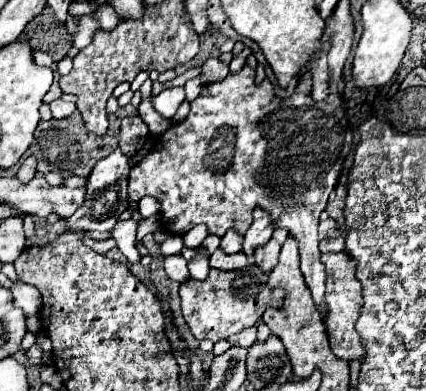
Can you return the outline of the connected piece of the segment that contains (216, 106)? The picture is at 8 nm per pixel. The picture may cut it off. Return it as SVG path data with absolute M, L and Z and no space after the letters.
M245 66L237 74L229 74L225 80L205 84L201 94L191 102L189 116L171 126L157 138L153 150L141 160L129 174L129 200L139 202L143 196L153 196L161 202L163 224L171 234L183 236L197 224L205 224L209 234L223 236L229 228L245 234L251 224L251 212L255 206L271 212L275 228L287 228L299 242L301 272L313 294L317 310L327 316L325 306L325 266L321 264L321 252L317 248L317 224L319 214L325 210L327 198L333 192L343 160L351 148L351 128L345 112L331 112L329 104L311 100L311 72L307 70L295 92L289 98L279 98L273 92L269 80L255 84L255 74Z

